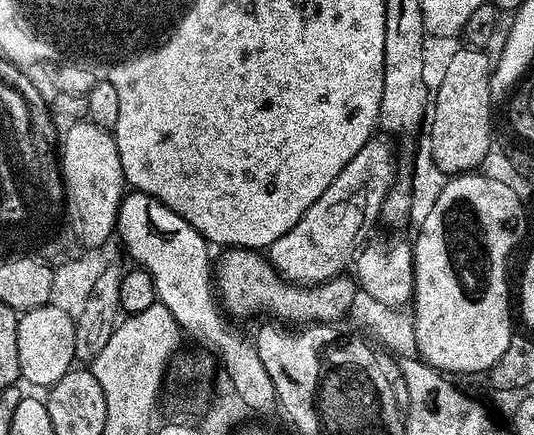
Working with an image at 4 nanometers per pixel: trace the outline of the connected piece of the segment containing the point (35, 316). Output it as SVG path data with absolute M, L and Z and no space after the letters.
M39 307L23 312L17 318L18 365L20 379L47 389L59 381L66 372L73 370L77 362L75 355L75 323L73 316L58 307Z

